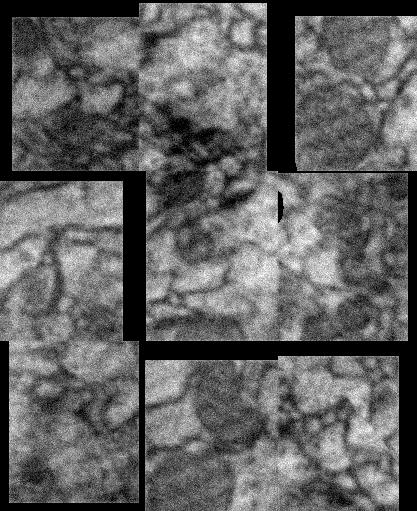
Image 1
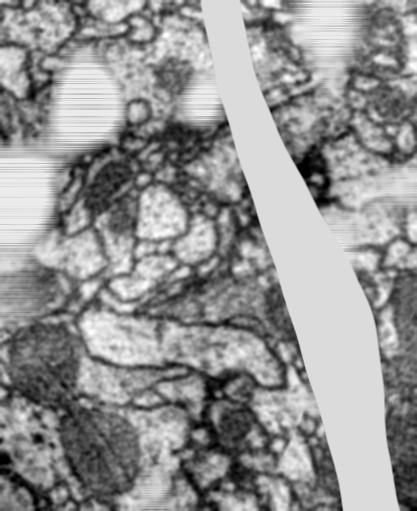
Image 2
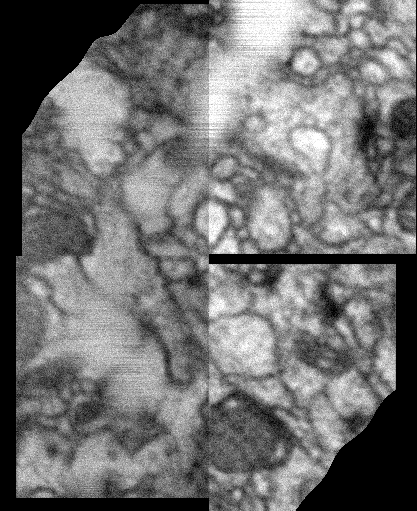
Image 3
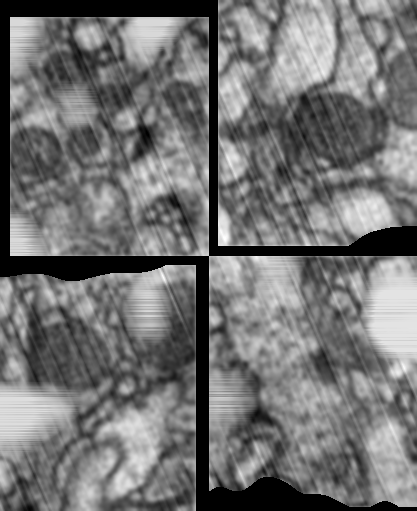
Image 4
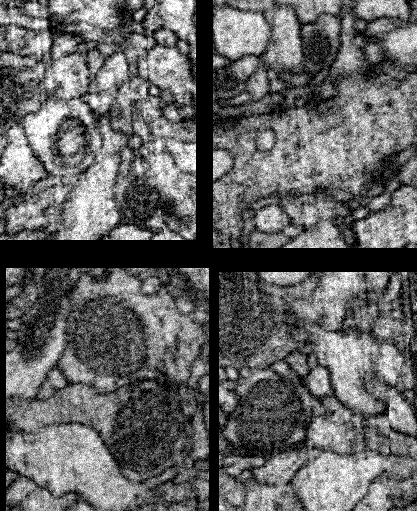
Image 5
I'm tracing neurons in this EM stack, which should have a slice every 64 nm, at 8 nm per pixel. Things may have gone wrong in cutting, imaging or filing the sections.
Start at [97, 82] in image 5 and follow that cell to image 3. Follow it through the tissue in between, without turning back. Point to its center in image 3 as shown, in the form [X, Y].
[335, 228]

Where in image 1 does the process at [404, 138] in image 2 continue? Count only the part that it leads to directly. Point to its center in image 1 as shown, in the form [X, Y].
[213, 185]

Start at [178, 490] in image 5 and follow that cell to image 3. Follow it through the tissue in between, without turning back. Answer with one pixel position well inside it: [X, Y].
[74, 180]

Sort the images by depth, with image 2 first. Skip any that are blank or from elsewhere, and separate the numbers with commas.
2, 1, 4, 3, 5

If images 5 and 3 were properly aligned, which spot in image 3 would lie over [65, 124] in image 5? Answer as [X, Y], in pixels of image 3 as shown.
[411, 226]

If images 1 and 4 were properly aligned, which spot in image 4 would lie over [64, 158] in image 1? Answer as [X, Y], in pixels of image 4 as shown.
[291, 123]

